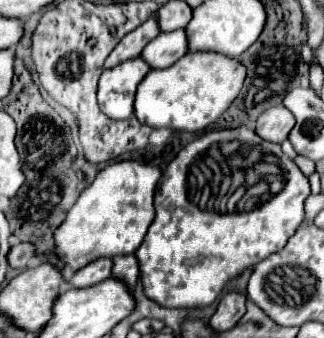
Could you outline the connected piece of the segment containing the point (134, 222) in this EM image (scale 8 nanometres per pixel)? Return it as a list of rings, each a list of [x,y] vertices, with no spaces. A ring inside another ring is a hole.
[[[118,161],[104,167],[94,183],[82,191],[66,221],[54,233],[56,253],[64,265],[78,271],[98,257],[134,253],[154,221],[154,191],[160,175],[158,165],[142,161]]]

